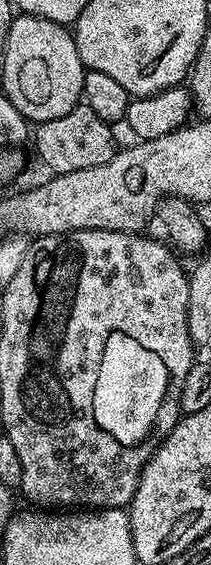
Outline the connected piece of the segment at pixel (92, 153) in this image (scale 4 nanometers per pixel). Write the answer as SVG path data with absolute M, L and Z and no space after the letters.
M81 104L66 112L66 116L58 116L58 120L46 120L35 127L36 154L52 174L98 168L118 152L112 130L113 127L106 120L102 120L102 116L97 116L90 107Z

